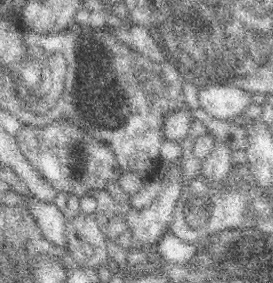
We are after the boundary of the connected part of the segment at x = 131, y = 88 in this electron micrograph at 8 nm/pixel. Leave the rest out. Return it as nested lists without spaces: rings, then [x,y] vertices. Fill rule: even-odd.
[[[73,19],[55,36],[41,35],[29,29],[24,29],[23,32],[22,44],[26,47],[28,57],[45,63],[47,57],[55,55],[56,51],[62,53],[65,58],[64,91],[56,103],[61,109],[59,113],[62,119],[92,137],[97,143],[106,145],[121,173],[134,172],[147,178],[160,160],[163,114],[185,107],[181,87],[188,76],[177,71],[169,60],[163,63],[149,61],[105,27],[93,29],[88,23],[80,25]],[[146,70],[155,71],[159,76],[161,89],[149,93],[141,86],[139,75],[141,71]]]

